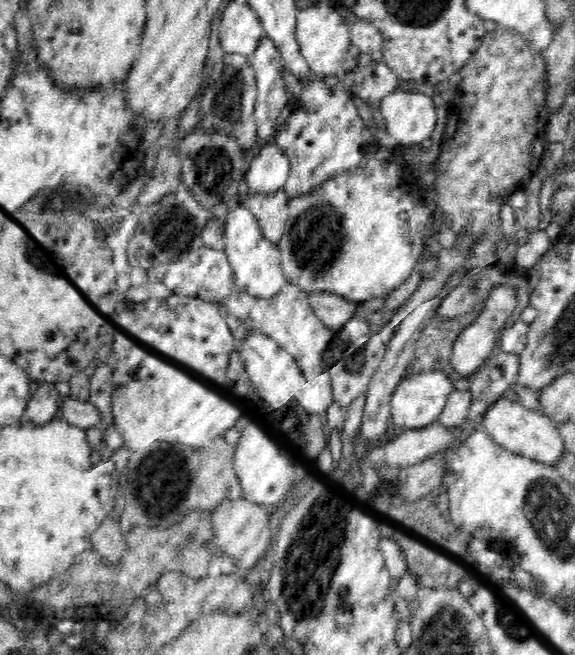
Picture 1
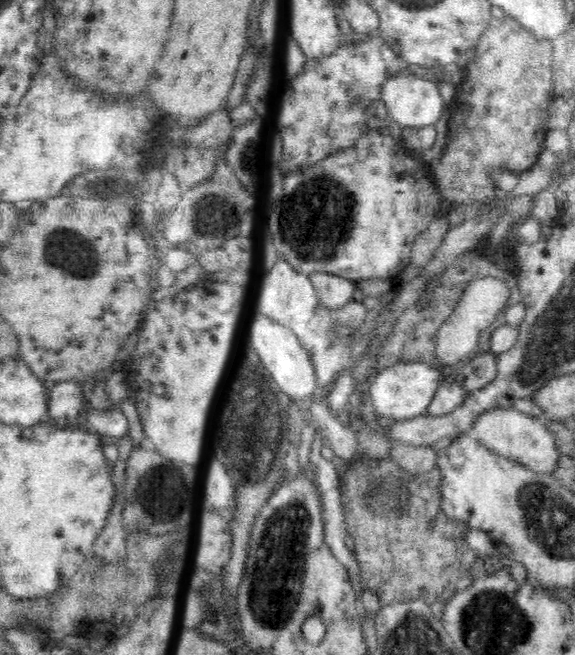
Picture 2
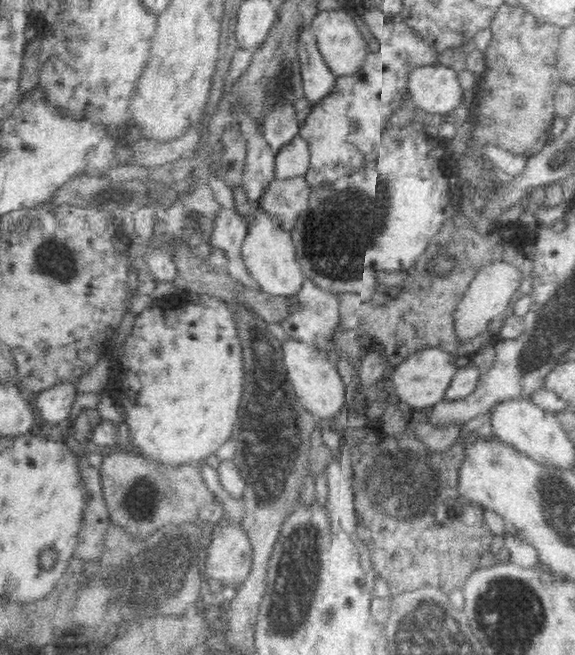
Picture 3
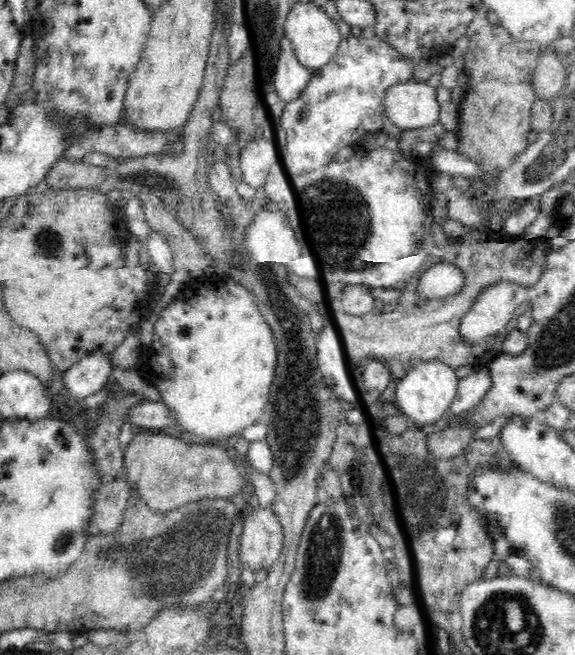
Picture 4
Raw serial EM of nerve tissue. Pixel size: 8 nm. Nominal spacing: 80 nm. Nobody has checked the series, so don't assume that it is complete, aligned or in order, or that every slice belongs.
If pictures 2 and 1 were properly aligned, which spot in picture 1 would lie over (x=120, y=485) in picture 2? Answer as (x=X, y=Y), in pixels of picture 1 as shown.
(x=121, y=468)

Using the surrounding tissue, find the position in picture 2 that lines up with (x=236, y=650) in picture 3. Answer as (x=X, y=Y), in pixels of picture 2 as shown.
(x=220, y=634)

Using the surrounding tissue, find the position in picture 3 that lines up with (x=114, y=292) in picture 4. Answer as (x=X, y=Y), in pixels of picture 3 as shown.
(x=91, y=308)

